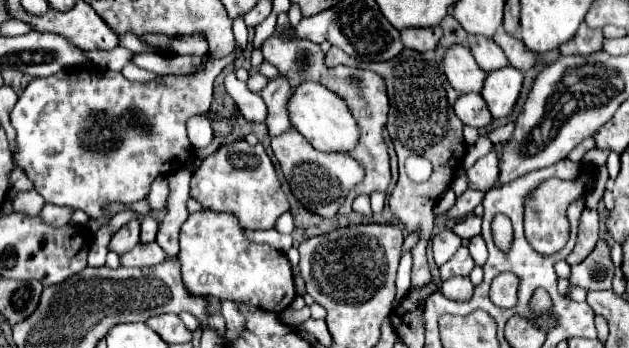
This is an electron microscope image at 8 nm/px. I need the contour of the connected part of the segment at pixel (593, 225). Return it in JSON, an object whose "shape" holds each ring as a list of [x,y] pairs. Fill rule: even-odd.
{"shape":[[[585,210],[581,214],[581,224],[579,224],[579,234],[577,234],[577,244],[573,248],[573,254],[567,256],[567,264],[579,264],[583,258],[591,254],[599,240],[599,216],[597,210]]]}

